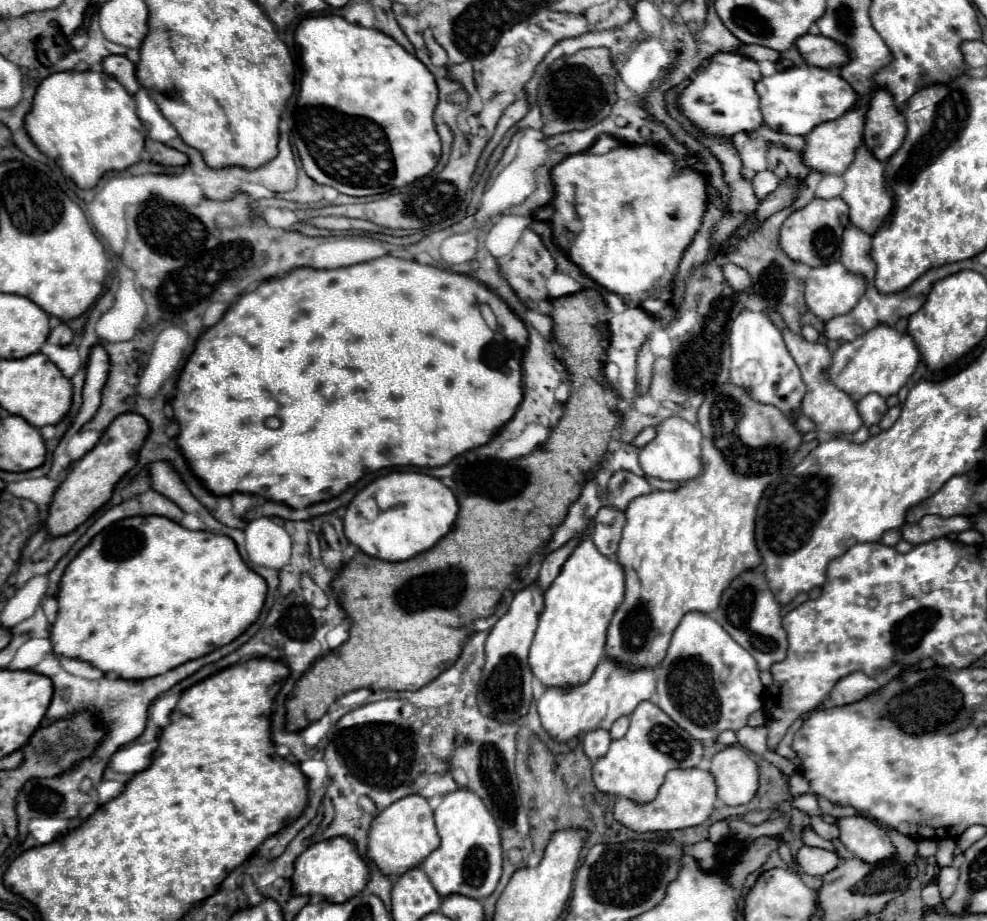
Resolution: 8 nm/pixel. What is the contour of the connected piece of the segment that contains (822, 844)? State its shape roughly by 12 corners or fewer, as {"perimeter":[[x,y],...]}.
{"perimeter":[[812,826],[802,830],[806,846],[834,850],[834,844],[814,832]]}

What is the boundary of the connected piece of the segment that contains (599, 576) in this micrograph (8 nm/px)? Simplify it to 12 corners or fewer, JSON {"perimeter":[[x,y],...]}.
{"perimeter":[[592,524],[544,594],[530,668],[586,682],[624,600]]}

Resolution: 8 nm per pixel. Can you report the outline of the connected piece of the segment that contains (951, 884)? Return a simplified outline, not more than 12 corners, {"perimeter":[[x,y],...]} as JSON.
{"perimeter":[[946,866],[938,874],[942,900],[954,894],[958,868]]}

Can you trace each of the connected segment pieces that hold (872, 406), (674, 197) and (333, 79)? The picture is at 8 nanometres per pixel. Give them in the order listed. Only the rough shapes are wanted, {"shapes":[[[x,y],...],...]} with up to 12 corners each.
{"shapes":[[[866,394],[858,412],[866,426],[878,424],[886,414],[886,398]],[[652,146],[552,168],[552,234],[602,288],[664,292],[706,178]],[[336,14],[296,28],[294,146],[348,196],[438,164],[432,72]]]}

